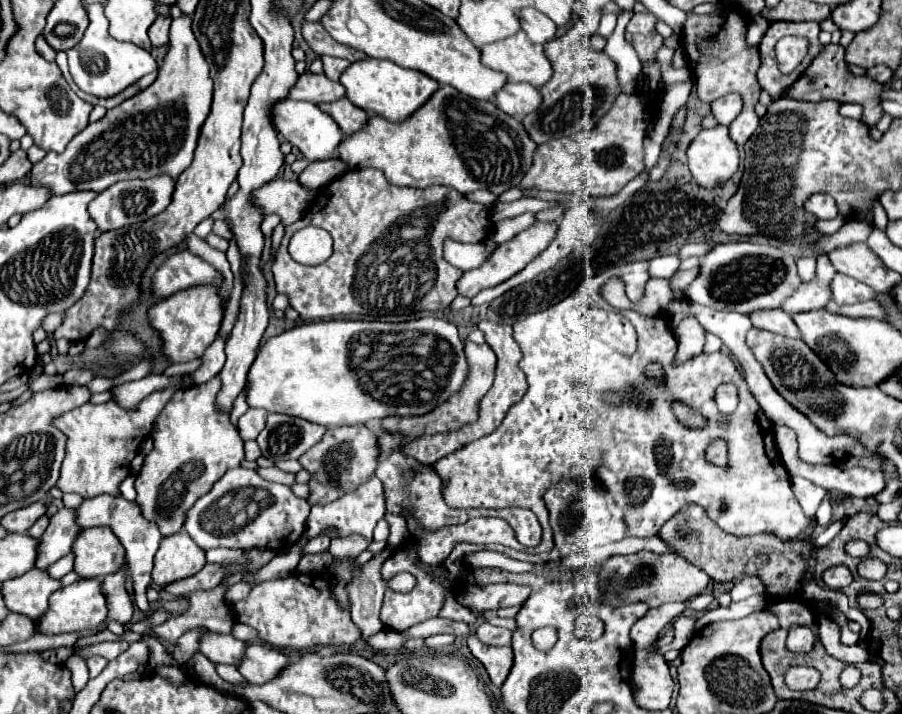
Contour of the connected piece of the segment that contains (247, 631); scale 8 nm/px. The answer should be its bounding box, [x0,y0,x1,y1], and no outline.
[231,623,258,644]

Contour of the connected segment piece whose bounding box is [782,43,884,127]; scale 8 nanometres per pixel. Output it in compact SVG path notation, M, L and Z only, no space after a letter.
M826 45L816 57L814 61L808 65L808 69L786 89L786 93L782 97L788 99L802 99L802 101L824 101L824 99L834 99L840 103L860 103L864 107L864 117L862 121L868 127L874 127L878 123L878 119L882 117L882 107L878 103L878 95L882 93L880 83L876 83L870 77L854 77L844 63L844 47L842 45Z

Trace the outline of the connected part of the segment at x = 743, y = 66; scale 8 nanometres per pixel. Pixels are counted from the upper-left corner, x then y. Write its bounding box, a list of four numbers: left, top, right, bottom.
[684,7,760,145]

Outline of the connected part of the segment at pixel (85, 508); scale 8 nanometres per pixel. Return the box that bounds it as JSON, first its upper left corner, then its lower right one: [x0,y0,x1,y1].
[76,495,160,615]

